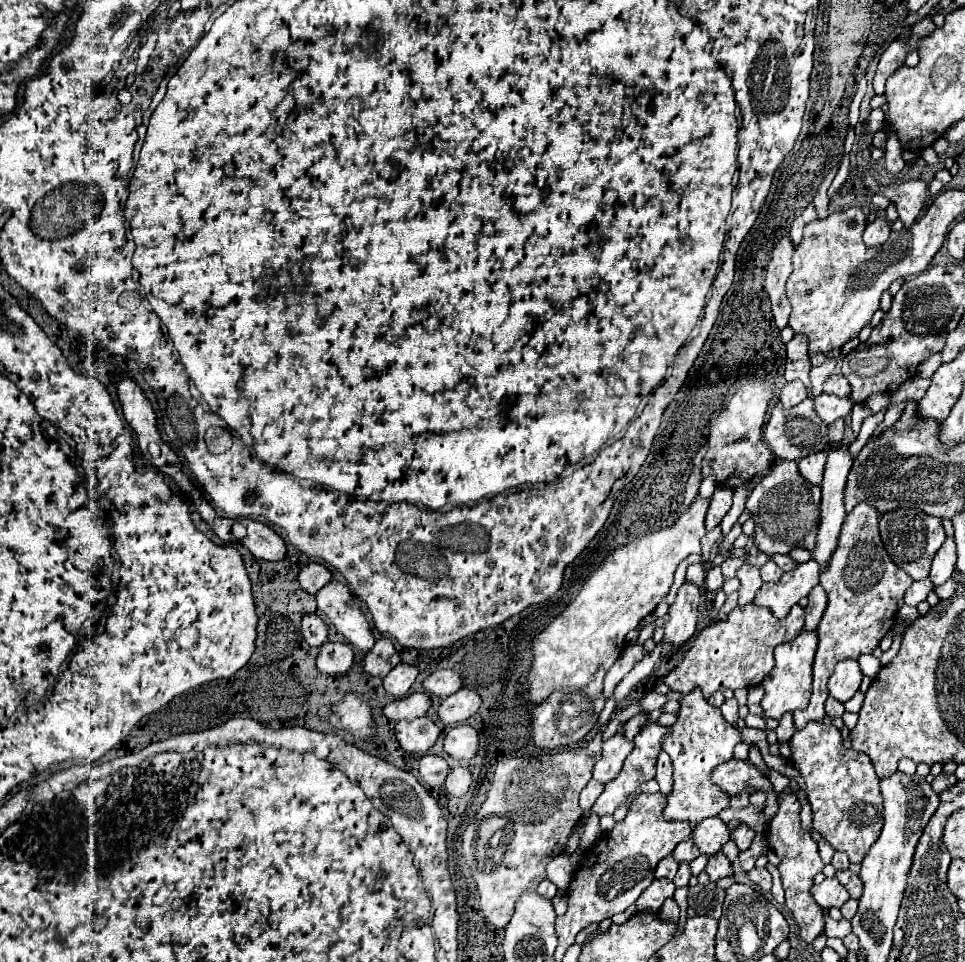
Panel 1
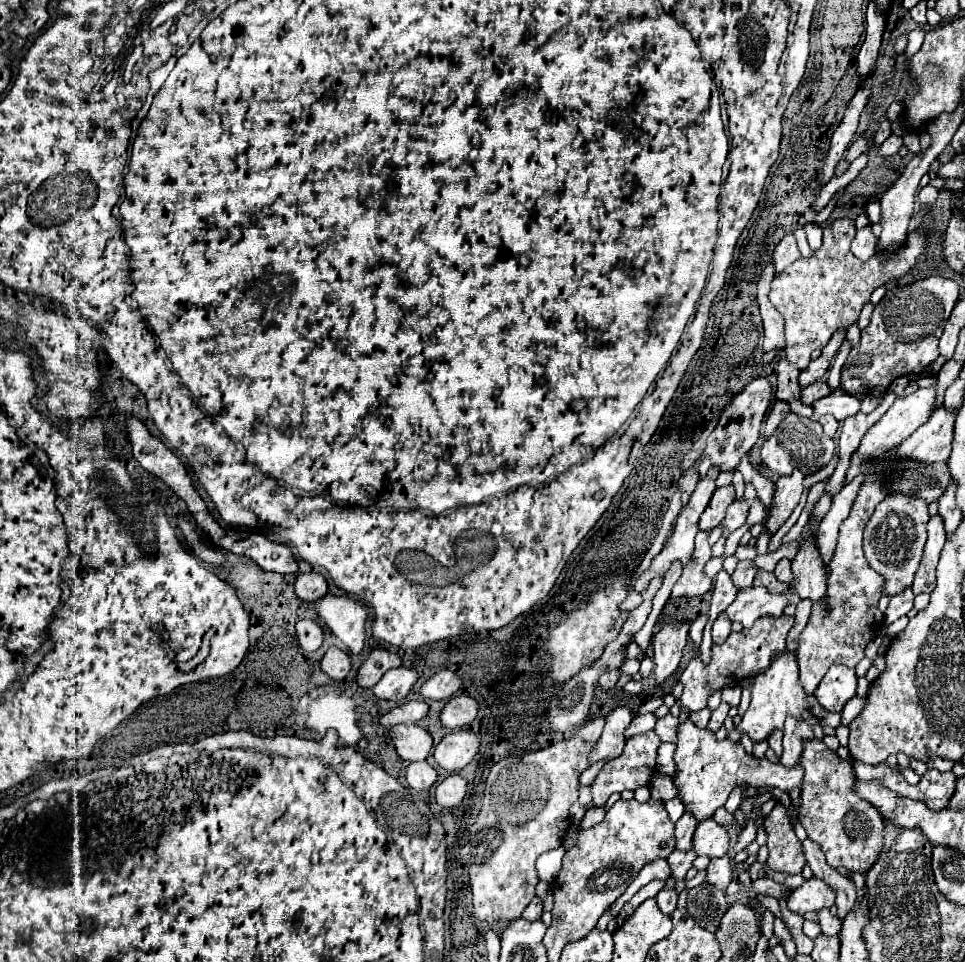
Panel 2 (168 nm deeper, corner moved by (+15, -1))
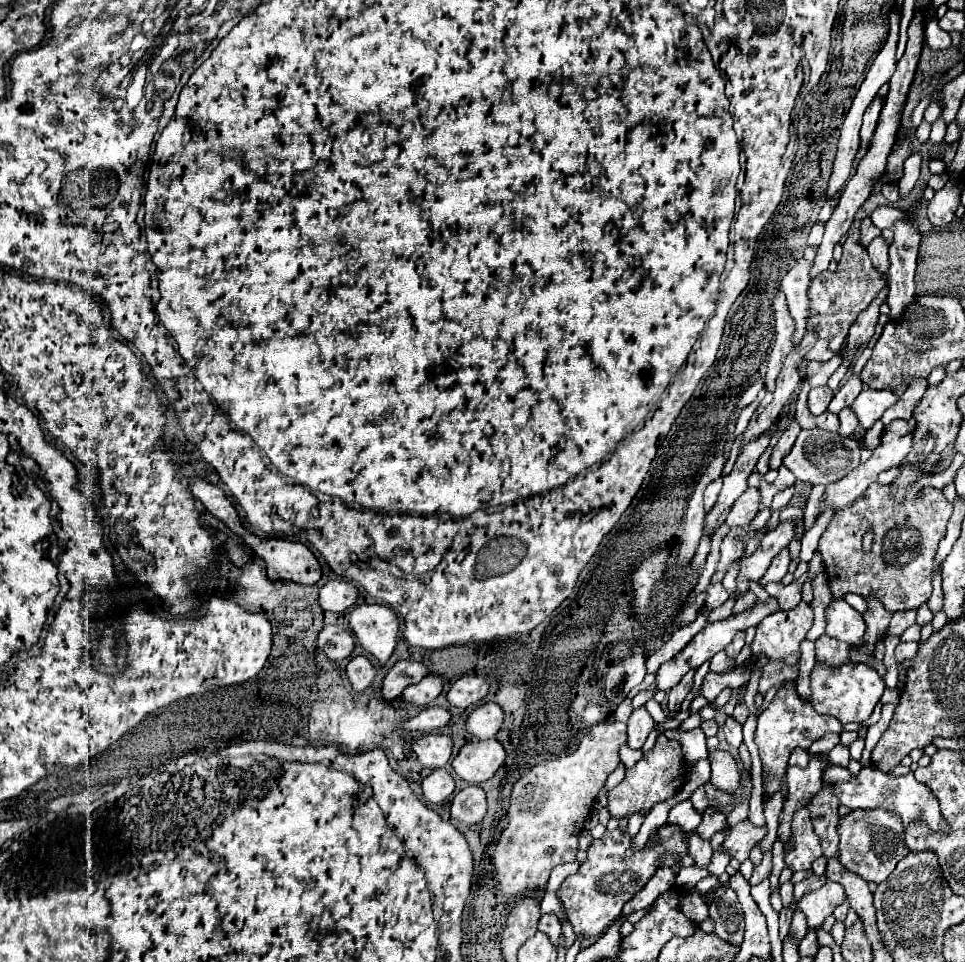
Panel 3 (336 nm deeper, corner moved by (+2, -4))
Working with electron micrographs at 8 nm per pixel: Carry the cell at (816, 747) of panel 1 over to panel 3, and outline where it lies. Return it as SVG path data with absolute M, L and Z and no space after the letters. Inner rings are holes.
M854 809L848 815L840 817L838 823L840 835L840 863L858 873L866 881L884 881L896 867L896 863L908 853L904 843L904 829L898 817L886 813L884 809Z

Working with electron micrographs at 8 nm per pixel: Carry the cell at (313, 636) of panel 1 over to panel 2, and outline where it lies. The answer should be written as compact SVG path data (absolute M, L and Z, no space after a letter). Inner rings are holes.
M299 620L297 640L305 652L315 652L323 644L323 628L315 620Z

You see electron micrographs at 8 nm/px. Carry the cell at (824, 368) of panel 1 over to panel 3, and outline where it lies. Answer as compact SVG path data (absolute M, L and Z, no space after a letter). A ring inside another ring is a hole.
M882 289L878 293L878 297L870 303L868 309L864 309L858 319L852 323L850 331L848 331L848 345L842 353L842 359L852 359L860 347L864 343L868 343L868 339L874 335L874 327L876 327L876 321L878 321L878 315L880 315L880 305L886 301L886 291L888 289Z

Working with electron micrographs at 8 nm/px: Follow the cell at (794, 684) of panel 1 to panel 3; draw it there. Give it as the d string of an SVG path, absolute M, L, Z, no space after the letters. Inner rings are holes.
M786 681L770 701L770 705L760 713L758 727L754 733L754 741L760 749L760 759L764 765L766 785L764 785L764 799L768 799L774 791L780 791L780 777L786 773L788 757L796 747L810 747L814 741L818 741L824 733L834 731L840 733L842 725L836 717L820 715L810 705L810 701L800 699L798 691L794 689L794 681Z

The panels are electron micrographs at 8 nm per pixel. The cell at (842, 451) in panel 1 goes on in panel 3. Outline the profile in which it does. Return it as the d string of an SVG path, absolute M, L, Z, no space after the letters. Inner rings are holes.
M842 599L830 601L826 607L826 623L826 635L852 645L858 645L866 631L862 615Z

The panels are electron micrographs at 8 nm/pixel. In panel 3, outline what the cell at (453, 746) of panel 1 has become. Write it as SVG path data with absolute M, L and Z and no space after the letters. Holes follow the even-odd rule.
M496 739L468 741L452 761L452 767L460 779L472 785L488 781L504 763L504 747Z

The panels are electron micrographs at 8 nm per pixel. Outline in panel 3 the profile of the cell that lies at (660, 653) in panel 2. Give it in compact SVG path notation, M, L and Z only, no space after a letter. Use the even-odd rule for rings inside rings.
M690 669L690 673L686 673L682 677L682 681L668 691L668 709L670 709L670 717L674 717L680 711L680 703L684 701L684 697L690 693L692 689L692 679L694 679L694 671Z

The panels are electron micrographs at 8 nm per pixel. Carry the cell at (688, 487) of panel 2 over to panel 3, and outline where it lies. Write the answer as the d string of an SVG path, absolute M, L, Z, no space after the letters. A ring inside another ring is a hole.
M720 477L714 479L714 481L706 487L706 491L704 491L704 509L706 509L706 511L712 509L716 497L718 497L718 493L720 493L720 487L722 487L722 479L720 479Z

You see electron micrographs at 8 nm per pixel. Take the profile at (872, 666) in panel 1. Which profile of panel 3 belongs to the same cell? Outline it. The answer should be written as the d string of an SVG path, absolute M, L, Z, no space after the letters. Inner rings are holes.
M917 642L898 643L898 647L896 647L896 651L894 651L896 661L898 661L898 663L902 663L902 661L906 661L906 659L912 659L912 657L916 655L916 649L918 649Z

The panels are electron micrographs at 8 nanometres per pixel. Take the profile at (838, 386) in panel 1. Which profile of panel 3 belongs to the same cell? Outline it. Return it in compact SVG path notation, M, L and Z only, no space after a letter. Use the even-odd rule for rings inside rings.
M814 387L808 395L808 409L812 415L820 415L828 409L828 403L830 399L834 397L834 391L830 387Z

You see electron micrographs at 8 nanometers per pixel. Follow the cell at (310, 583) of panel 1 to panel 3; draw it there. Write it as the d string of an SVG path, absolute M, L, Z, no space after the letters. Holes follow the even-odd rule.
M328 581L328 583L322 585L318 601L320 601L322 609L342 613L356 603L356 597L358 597L358 589L352 583L348 583L348 581Z

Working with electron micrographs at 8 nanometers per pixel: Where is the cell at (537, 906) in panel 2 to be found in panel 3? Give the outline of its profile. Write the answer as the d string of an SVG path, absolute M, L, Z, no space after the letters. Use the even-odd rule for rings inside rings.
M542 913L540 921L538 921L538 929L544 931L552 939L554 945L558 945L558 937L560 937L562 927L560 927L560 921L558 921L558 917L554 913Z

